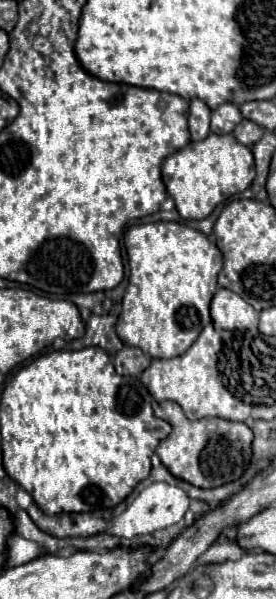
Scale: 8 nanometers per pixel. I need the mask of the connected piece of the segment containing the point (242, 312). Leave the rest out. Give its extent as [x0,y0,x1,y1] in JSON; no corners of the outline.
[211,289,259,329]

